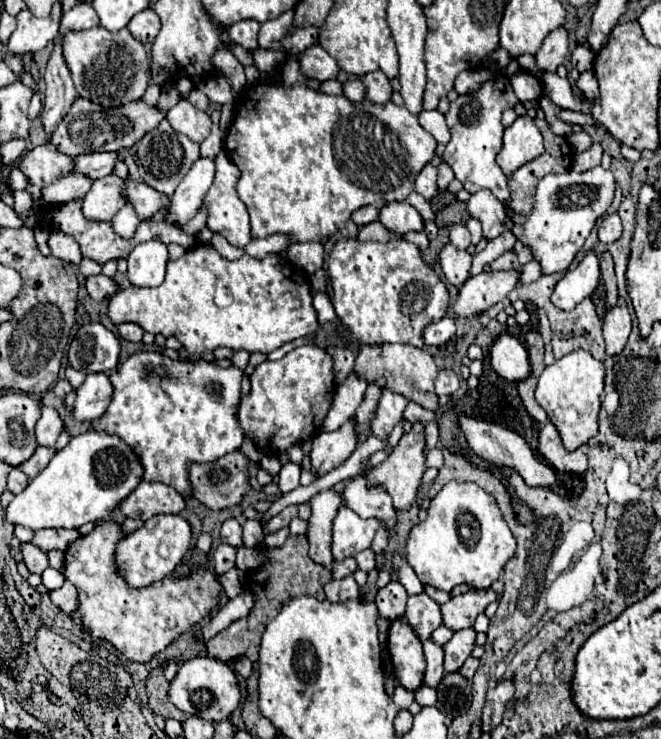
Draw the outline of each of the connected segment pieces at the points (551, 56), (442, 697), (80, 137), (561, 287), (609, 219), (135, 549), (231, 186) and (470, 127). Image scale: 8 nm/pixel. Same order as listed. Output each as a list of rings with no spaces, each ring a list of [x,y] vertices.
[[[559,26],[553,32],[549,32],[541,50],[535,54],[535,58],[543,72],[555,72],[557,66],[561,66],[565,62],[567,54],[569,54],[567,30],[563,26]]]
[[[459,672],[445,674],[437,686],[437,696],[439,700],[435,706],[447,718],[461,716],[471,706],[471,682]]]
[[[77,98],[65,120],[57,126],[51,144],[67,156],[79,156],[87,152],[117,152],[121,148],[131,148],[137,140],[143,138],[143,134],[147,134],[151,128],[157,128],[159,120],[163,118],[163,112],[147,106],[143,100],[119,108],[103,108],[99,104],[91,104],[89,100]]]
[[[589,252],[573,270],[557,282],[551,302],[561,310],[573,310],[581,300],[589,298],[599,284],[599,260]]]
[[[617,212],[613,214],[605,214],[599,226],[599,240],[605,244],[611,244],[615,240],[619,240],[621,236],[621,218]]]
[[[157,514],[149,518],[141,528],[123,536],[115,548],[117,572],[131,588],[145,588],[173,574],[181,564],[181,558],[191,546],[191,526],[179,514]]]
[[[223,152],[217,154],[217,172],[215,172],[215,182],[209,188],[205,200],[203,200],[203,208],[207,212],[207,228],[211,232],[217,232],[221,236],[227,238],[229,244],[237,246],[237,248],[245,248],[251,242],[251,224],[249,224],[249,214],[245,204],[239,200],[237,192],[235,192],[235,184],[239,180],[239,170],[235,168],[235,164],[231,164],[231,160],[227,160],[227,156]]]
[[[505,74],[483,82],[479,90],[463,94],[455,102],[451,102],[451,110],[445,116],[447,126],[451,130],[451,140],[445,146],[443,160],[451,166],[451,170],[455,172],[455,178],[461,180],[467,192],[473,194],[481,188],[489,188],[495,194],[495,198],[499,198],[501,202],[509,200],[511,194],[507,188],[507,176],[497,166],[495,158],[497,158],[497,152],[501,150],[501,140],[503,140],[501,114],[505,108],[515,108],[517,104],[519,100]]]

